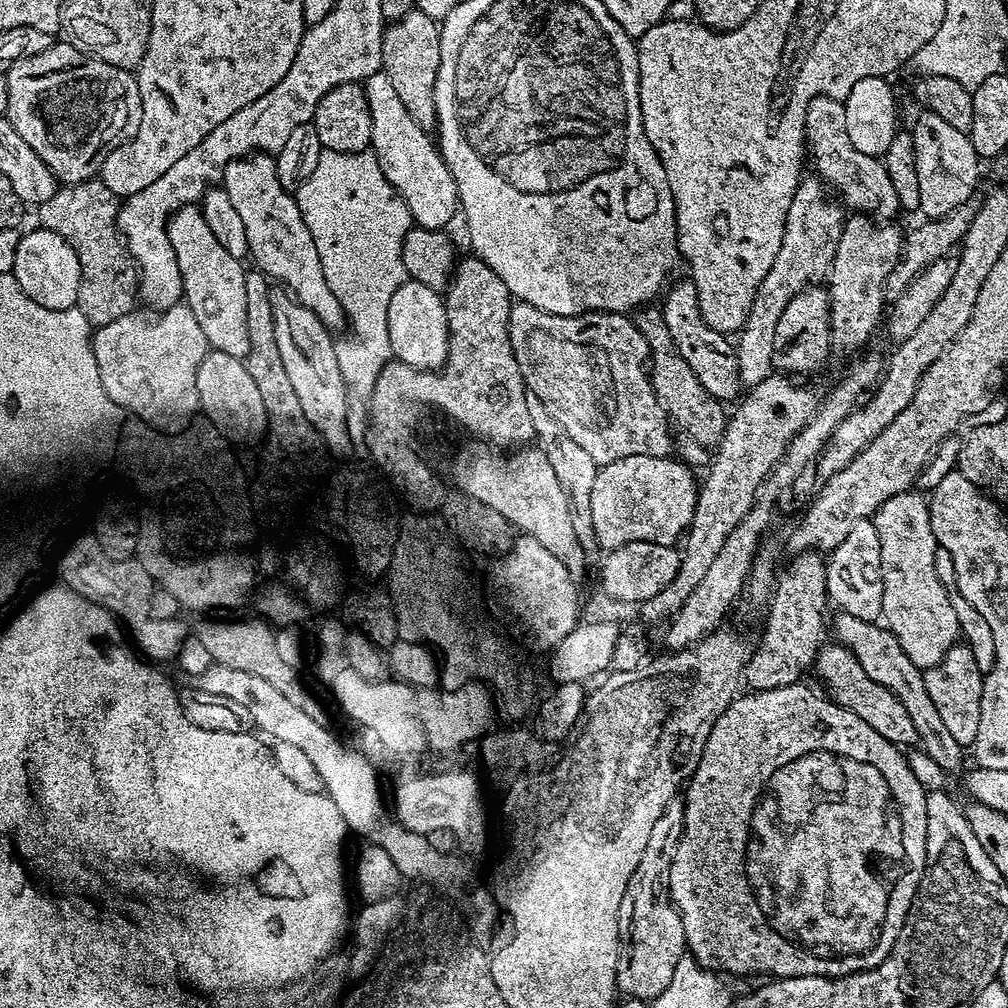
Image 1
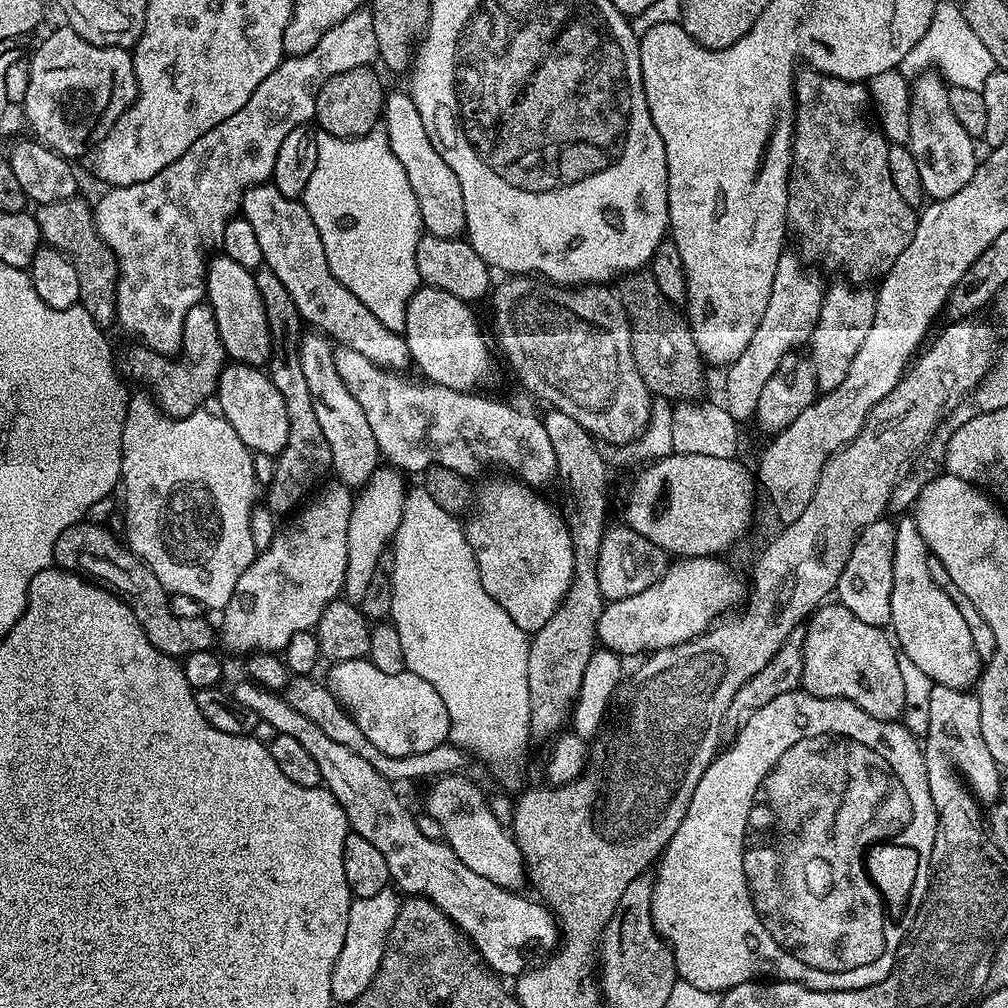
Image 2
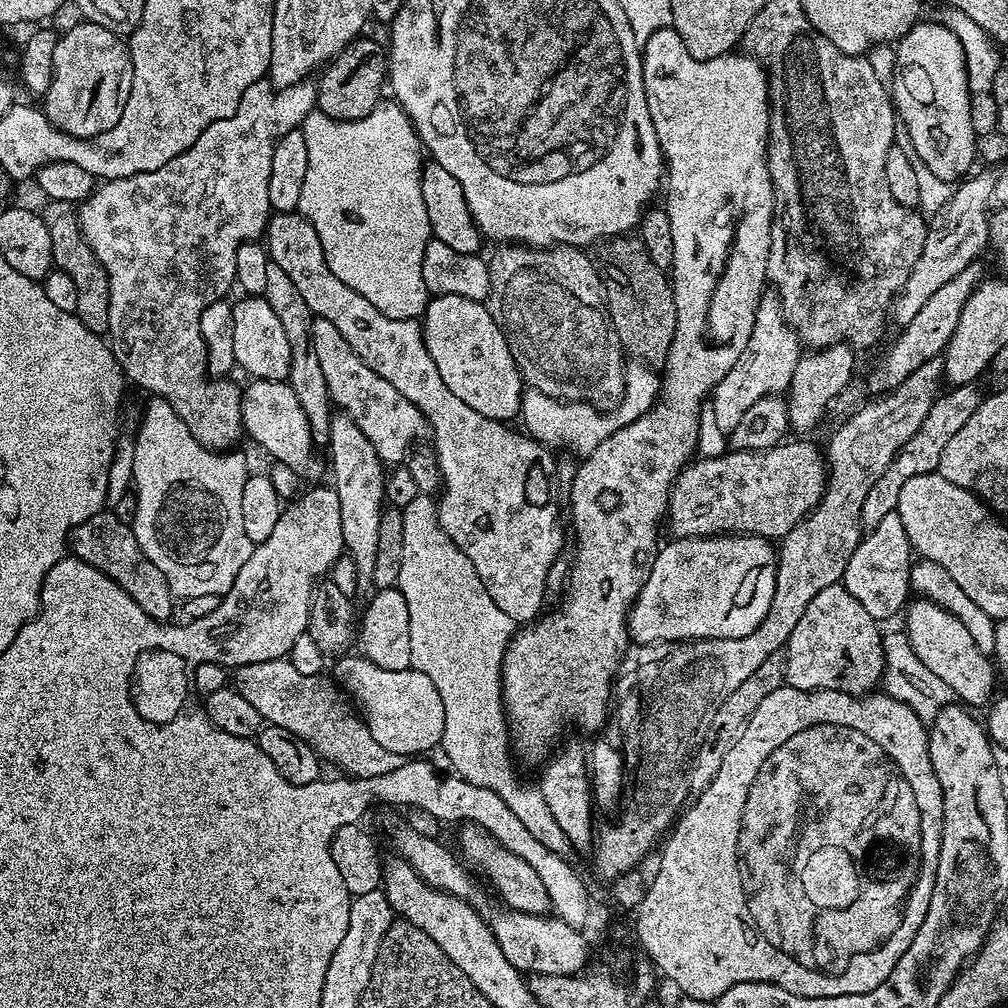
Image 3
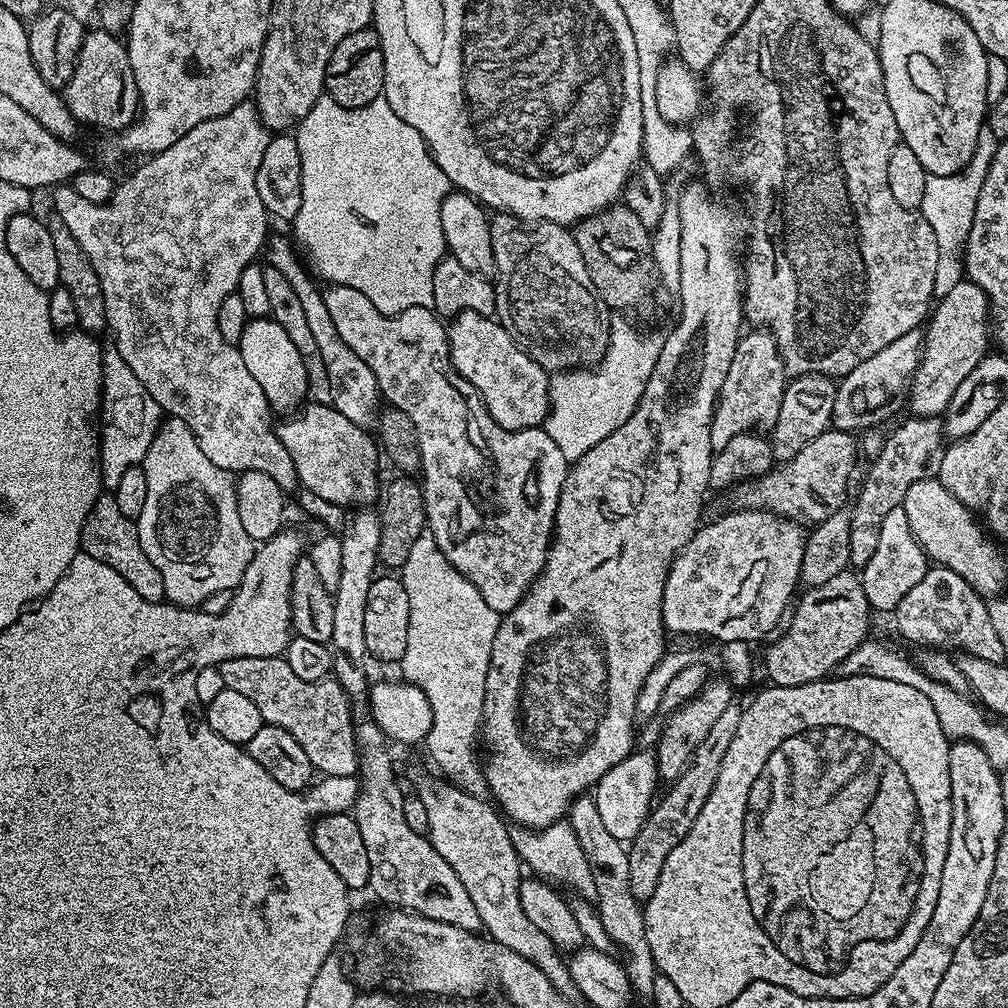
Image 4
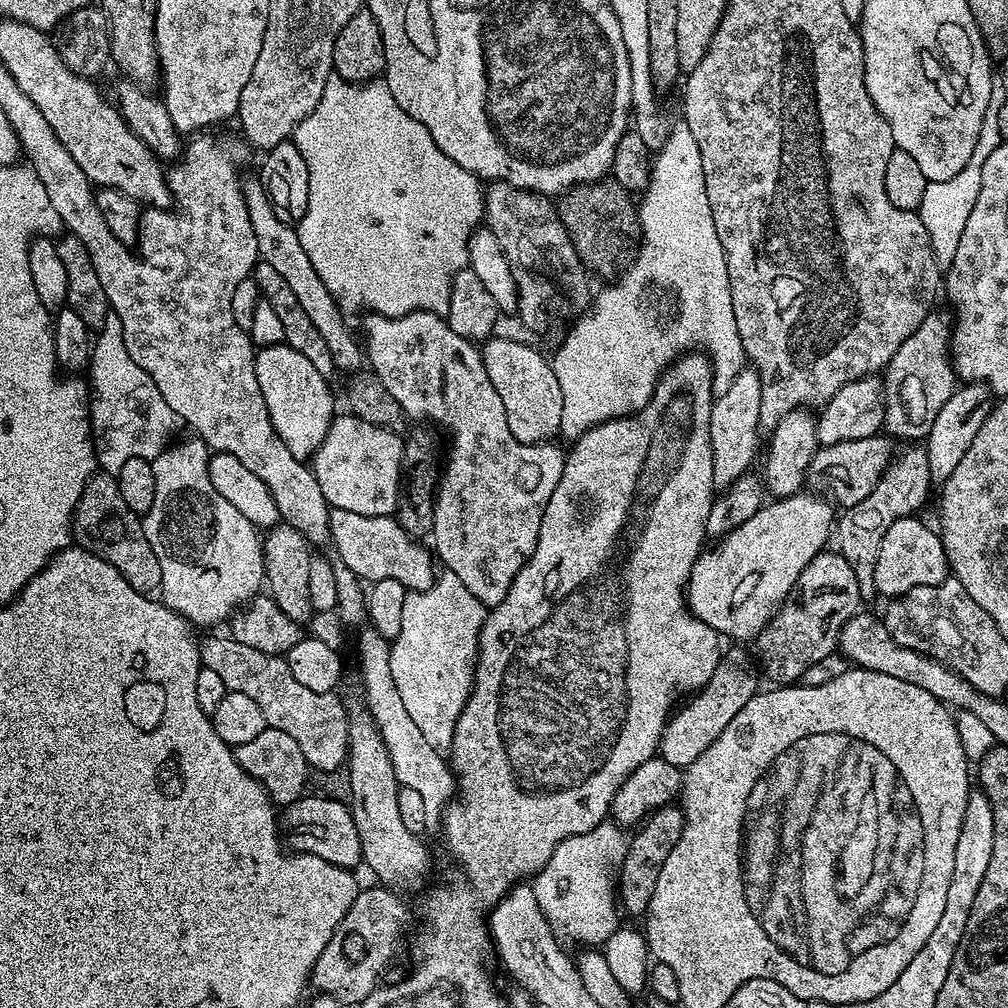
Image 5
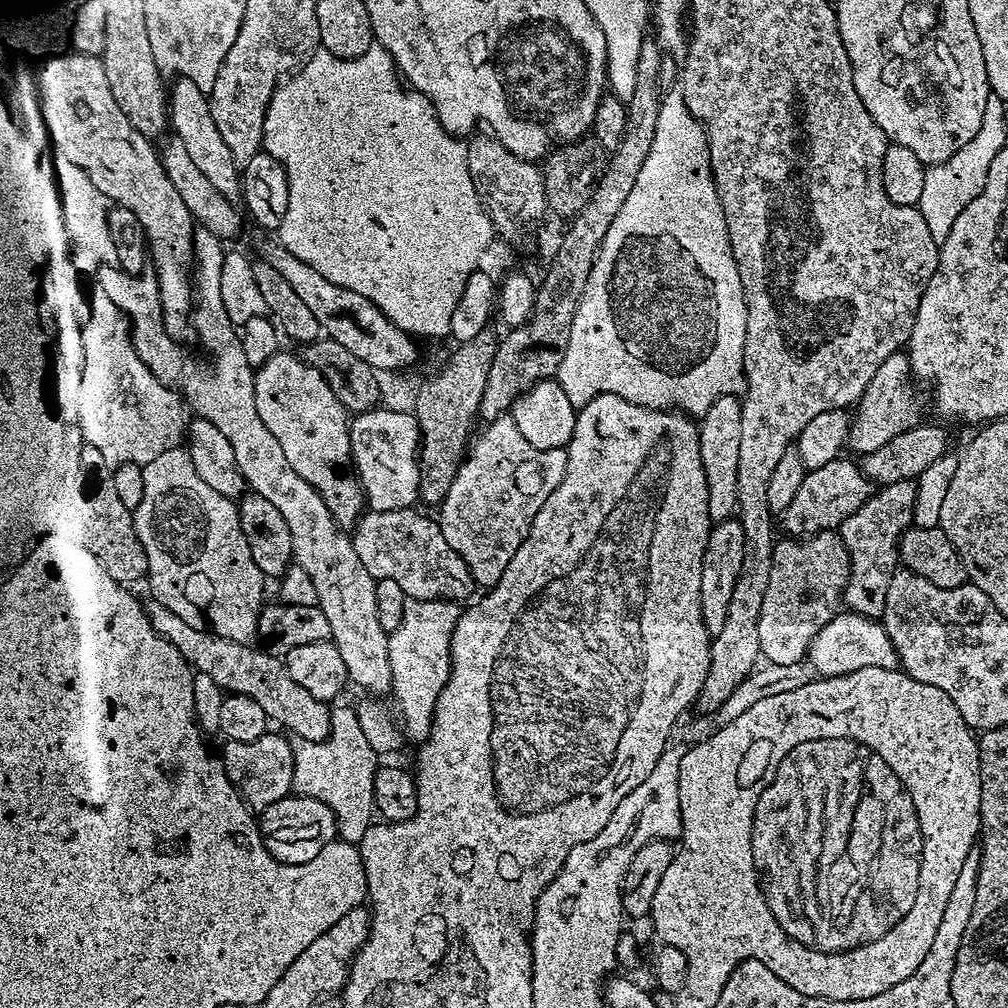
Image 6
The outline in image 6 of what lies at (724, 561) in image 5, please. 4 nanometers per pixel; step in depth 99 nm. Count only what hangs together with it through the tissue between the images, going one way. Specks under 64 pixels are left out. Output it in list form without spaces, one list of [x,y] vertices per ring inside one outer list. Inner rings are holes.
[[[837,458],[818,466],[813,472],[805,471],[802,486],[794,494],[794,502],[782,513],[784,528],[789,537],[804,538],[814,532],[839,529],[840,523],[854,514],[868,497],[873,495],[874,485],[855,463]]]

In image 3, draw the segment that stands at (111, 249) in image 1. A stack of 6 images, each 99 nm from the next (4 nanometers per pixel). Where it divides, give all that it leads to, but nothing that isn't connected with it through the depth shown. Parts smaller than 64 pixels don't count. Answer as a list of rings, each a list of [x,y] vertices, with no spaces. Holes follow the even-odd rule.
[[[48,200],[42,208],[42,215],[46,222],[46,231],[50,234],[50,250],[52,251],[53,265],[59,271],[70,274],[74,287],[78,290],[78,306],[76,316],[94,334],[104,336],[110,322],[110,282],[102,262],[90,250],[86,238],[80,229],[80,217],[75,203],[70,201]]]

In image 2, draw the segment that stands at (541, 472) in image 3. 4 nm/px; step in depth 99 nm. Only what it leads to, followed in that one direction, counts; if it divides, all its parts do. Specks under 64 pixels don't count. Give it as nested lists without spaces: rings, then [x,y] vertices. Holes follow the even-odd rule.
[[[271,182],[256,184],[244,191],[240,200],[242,215],[254,226],[258,234],[258,246],[262,246],[263,267],[274,270],[282,286],[294,298],[301,321],[327,336],[337,345],[358,350],[367,360],[380,368],[389,369],[397,374],[409,367],[410,357],[403,335],[392,332],[330,270],[326,262],[326,250],[322,250],[322,238],[318,238],[318,226],[300,200],[291,200]],[[515,478],[492,480],[475,493],[474,507],[463,521],[464,536],[478,562],[486,594],[514,618],[523,632],[534,634],[562,602],[574,570],[572,539],[563,515],[543,500],[537,489]]]

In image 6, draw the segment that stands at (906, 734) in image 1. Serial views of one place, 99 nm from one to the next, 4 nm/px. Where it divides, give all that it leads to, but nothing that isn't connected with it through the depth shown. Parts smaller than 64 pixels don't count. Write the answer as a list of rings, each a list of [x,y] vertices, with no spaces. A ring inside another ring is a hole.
[[[836,530],[814,532],[807,538],[784,538],[773,547],[770,582],[766,598],[762,598],[762,614],[758,614],[758,646],[767,663],[790,666],[807,657],[818,630],[838,615],[848,570],[848,551]]]

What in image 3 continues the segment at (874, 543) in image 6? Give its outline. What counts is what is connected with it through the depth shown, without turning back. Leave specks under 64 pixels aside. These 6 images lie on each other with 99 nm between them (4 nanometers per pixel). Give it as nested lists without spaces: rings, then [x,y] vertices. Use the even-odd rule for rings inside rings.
[[[957,384],[937,396],[934,406],[930,408],[930,414],[926,414],[926,422],[918,426],[918,434],[914,434],[910,442],[906,442],[906,446],[896,455],[896,461],[884,471],[882,478],[878,478],[870,494],[866,494],[860,519],[861,529],[871,530],[878,526],[878,522],[882,522],[882,518],[886,518],[886,514],[897,511],[898,494],[901,493],[902,486],[908,478],[939,469],[942,450],[946,450],[946,442],[950,442],[950,438],[954,438],[954,434],[958,434],[958,430],[966,426],[970,414],[978,410],[982,399],[982,392],[978,389],[976,384]]]

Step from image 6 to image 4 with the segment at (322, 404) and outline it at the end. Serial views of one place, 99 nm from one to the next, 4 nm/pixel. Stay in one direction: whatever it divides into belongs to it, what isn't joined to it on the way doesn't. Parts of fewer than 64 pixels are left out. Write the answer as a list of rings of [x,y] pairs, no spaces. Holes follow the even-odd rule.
[[[271,318],[249,319],[248,324],[242,330],[242,338],[238,347],[242,354],[242,362],[246,362],[246,370],[250,370],[254,382],[262,386],[262,394],[266,394],[268,406],[273,413],[292,414],[305,403],[308,396],[308,383],[302,354],[298,354],[294,342],[286,338],[286,330],[282,330],[282,326],[278,326],[276,320]]]

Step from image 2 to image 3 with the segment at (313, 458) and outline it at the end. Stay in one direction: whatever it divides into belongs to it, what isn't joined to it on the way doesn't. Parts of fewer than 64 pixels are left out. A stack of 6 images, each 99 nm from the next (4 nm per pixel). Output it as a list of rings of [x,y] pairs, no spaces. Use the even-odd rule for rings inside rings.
[[[271,262],[266,266],[266,290],[263,297],[266,302],[270,302],[270,310],[274,310],[278,322],[282,322],[282,330],[286,330],[286,342],[290,342],[292,361],[286,382],[298,396],[298,406],[302,406],[302,410],[310,422],[313,437],[323,437],[327,433],[328,423],[334,415],[334,406],[328,398],[326,377],[322,374],[322,366],[318,366],[318,354],[314,354],[312,349],[310,329],[312,329],[314,317],[309,312],[302,294],[298,294],[298,286],[294,286],[294,282],[290,282],[286,270],[282,270],[282,266]]]

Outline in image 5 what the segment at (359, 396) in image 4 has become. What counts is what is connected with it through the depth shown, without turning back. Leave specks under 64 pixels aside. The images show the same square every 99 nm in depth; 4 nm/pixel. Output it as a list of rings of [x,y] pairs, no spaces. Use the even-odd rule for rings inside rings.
[[[259,178],[245,179],[242,187],[250,226],[254,226],[254,238],[258,238],[260,260],[269,264],[290,286],[290,291],[298,297],[303,312],[310,318],[314,330],[322,334],[326,347],[330,350],[333,369],[340,371],[341,368],[342,371],[348,372],[347,374],[355,373],[362,364],[361,345],[360,348],[356,345],[356,340],[352,337],[343,314],[340,313],[341,305],[332,297],[330,290],[326,290],[322,278],[318,278],[318,270],[310,266],[310,258],[306,258],[306,250],[302,250],[299,231],[293,225],[282,222],[278,214],[274,214],[274,206],[270,206],[264,183]]]

